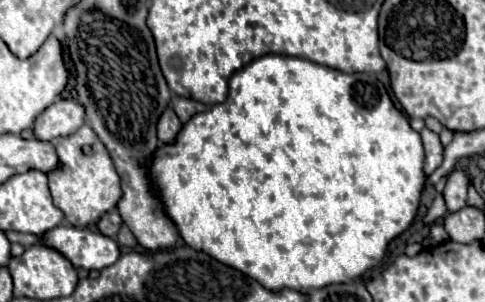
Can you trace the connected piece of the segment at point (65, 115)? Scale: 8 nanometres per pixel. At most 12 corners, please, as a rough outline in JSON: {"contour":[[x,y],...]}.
{"contour":[[58,99],[34,125],[42,141],[72,135],[84,125],[84,107]]}

